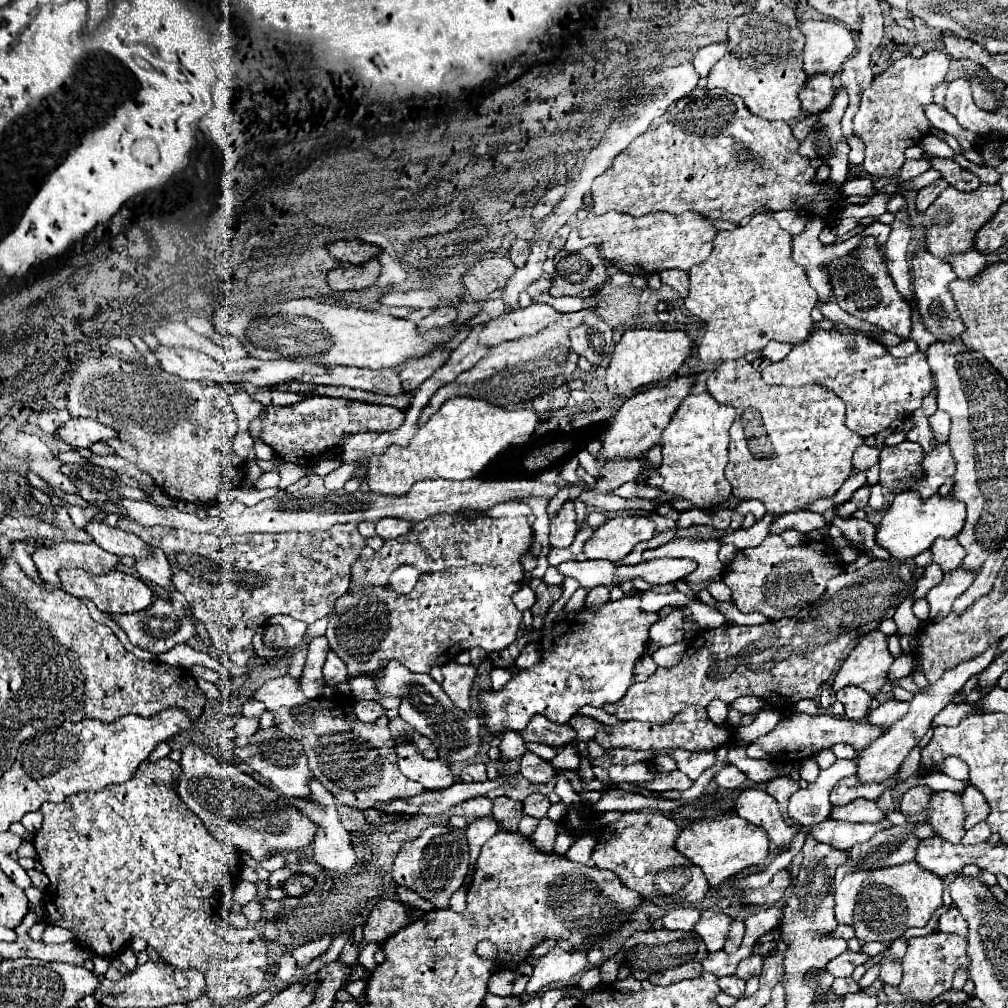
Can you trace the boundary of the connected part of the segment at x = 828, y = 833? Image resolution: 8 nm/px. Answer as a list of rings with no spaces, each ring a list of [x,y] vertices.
[[[825,819],[823,823],[819,823],[811,829],[811,835],[817,837],[817,841],[827,843],[835,849],[849,851],[855,843],[869,841],[877,831],[883,831],[889,827],[891,827],[891,823],[887,819],[881,823],[847,823],[847,821]]]

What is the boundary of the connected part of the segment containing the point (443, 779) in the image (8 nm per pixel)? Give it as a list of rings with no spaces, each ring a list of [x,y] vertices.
[[[411,739],[395,741],[395,753],[397,753],[399,771],[411,781],[419,781],[425,789],[437,791],[453,785],[453,775],[447,763],[425,759]]]

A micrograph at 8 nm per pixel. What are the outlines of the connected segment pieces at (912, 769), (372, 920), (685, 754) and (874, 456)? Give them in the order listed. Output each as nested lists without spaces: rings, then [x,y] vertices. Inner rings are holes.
[[[915,747],[911,753],[909,753],[909,757],[903,761],[903,765],[901,765],[901,775],[899,775],[899,781],[903,781],[905,777],[909,777],[909,775],[913,775],[913,773],[917,773],[917,769],[919,769],[919,761],[921,761],[921,755],[919,755],[921,751]]]
[[[383,901],[369,915],[369,921],[365,925],[365,941],[381,941],[383,937],[391,937],[407,923],[407,907],[403,903]]]
[[[675,749],[675,751],[663,751],[663,753],[673,755],[675,761],[677,761],[679,771],[683,771],[691,781],[697,781],[699,775],[705,769],[711,769],[715,765],[715,751],[709,751],[709,753],[705,753],[705,751],[693,753],[693,751]]]
[[[883,431],[881,435],[877,435],[877,445],[875,447],[867,447],[867,445],[861,445],[855,455],[853,455],[853,469],[855,473],[861,473],[861,471],[867,471],[869,467],[873,467],[879,459],[879,449],[883,447],[883,441],[887,437],[887,431]]]

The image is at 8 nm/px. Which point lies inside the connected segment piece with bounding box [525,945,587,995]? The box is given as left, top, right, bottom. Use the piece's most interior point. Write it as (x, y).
(558, 965)

